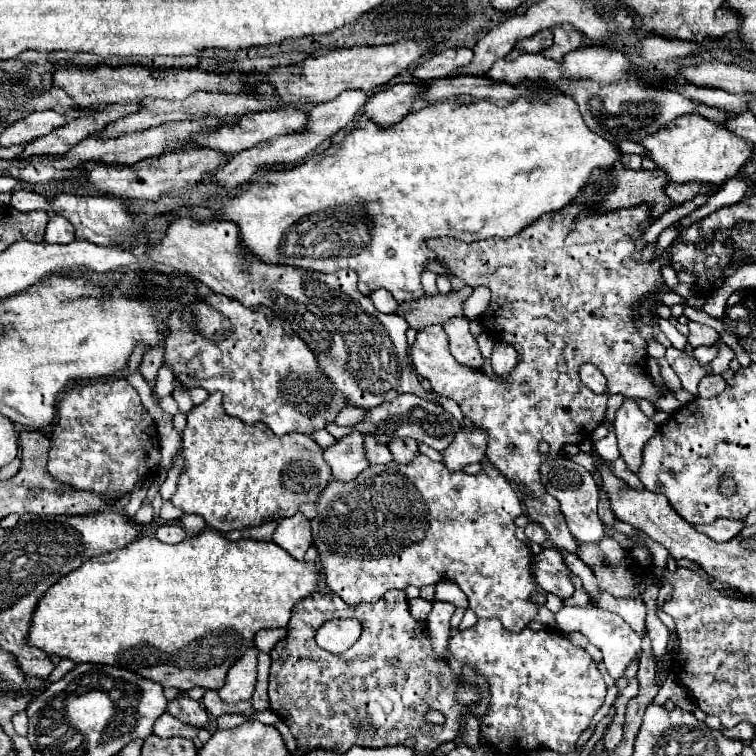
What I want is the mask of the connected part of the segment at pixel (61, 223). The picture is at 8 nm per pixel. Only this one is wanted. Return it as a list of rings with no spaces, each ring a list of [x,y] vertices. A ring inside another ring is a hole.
[[[52,217],[48,221],[48,227],[46,227],[46,233],[44,233],[44,241],[54,245],[66,245],[70,241],[74,241],[74,227],[70,227],[70,223],[66,223],[66,219],[62,217]]]

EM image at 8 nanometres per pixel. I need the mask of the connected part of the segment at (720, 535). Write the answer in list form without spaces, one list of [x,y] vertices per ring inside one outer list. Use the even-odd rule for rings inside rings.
[[[718,519],[718,523],[712,525],[694,525],[696,531],[708,535],[710,539],[724,543],[730,541],[732,537],[736,537],[742,531],[742,521],[726,521],[726,519]]]

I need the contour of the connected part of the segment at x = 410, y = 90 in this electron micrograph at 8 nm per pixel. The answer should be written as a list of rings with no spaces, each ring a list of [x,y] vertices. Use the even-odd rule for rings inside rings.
[[[398,83],[392,87],[382,87],[366,101],[362,117],[374,121],[378,127],[390,127],[412,111],[414,93],[418,93],[416,83]]]

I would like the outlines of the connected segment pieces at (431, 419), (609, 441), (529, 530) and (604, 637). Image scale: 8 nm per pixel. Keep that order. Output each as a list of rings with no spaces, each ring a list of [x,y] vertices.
[[[398,395],[390,403],[382,403],[374,409],[368,409],[366,417],[352,425],[352,431],[360,431],[362,435],[372,435],[378,443],[388,445],[396,437],[412,437],[418,443],[426,443],[436,451],[444,451],[460,431],[460,423],[438,403],[422,399],[418,395]]]
[[[606,423],[606,425],[608,425],[608,429],[610,429],[608,437],[596,441],[594,447],[596,447],[596,451],[598,451],[598,455],[600,455],[602,459],[606,459],[606,461],[614,461],[614,459],[620,457],[618,447],[616,447],[616,435],[612,433],[612,423]]]
[[[534,521],[524,529],[524,533],[526,533],[526,537],[528,537],[528,541],[530,541],[530,543],[538,543],[538,545],[542,545],[542,543],[546,543],[546,541],[548,541],[546,531],[544,531],[538,523],[534,523]]]
[[[592,605],[580,609],[580,607],[562,607],[556,613],[556,629],[560,629],[562,633],[570,633],[570,631],[580,631],[588,637],[588,641],[592,645],[596,645],[602,655],[604,655],[604,665],[606,663],[614,663],[614,659],[632,659],[636,651],[640,651],[640,635],[616,613],[604,611],[604,609],[596,609]]]

